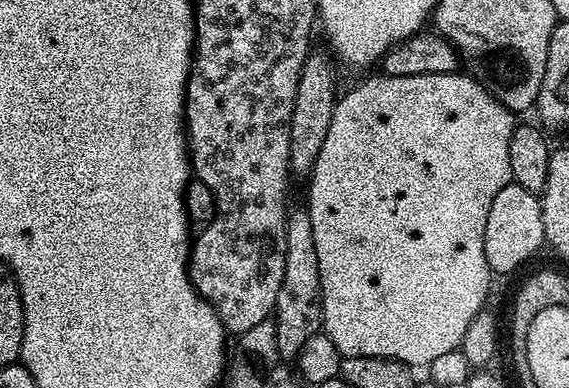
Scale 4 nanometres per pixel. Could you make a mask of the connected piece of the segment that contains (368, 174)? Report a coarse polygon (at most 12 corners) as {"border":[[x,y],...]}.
{"border":[[470,74],[338,96],[322,334],[463,346],[516,116]]}

